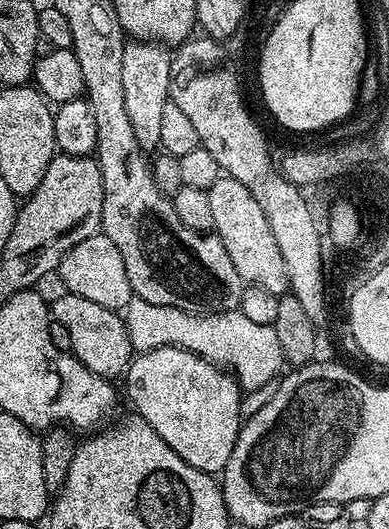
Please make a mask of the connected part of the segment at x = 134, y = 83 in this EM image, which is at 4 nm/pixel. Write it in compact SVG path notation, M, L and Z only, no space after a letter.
M131 40L124 45L121 85L125 91L125 112L129 112L129 124L133 124L133 132L137 132L139 146L144 152L154 151L159 146L161 112L171 97L170 79L171 54L166 45L150 40Z

